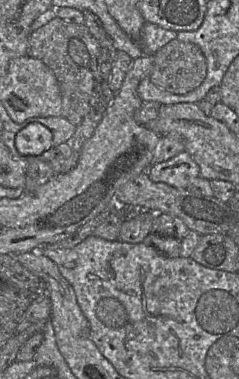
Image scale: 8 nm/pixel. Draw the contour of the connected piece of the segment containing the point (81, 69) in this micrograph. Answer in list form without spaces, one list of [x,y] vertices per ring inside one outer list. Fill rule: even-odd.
[[[58,16],[31,32],[28,56],[41,60],[54,73],[62,98],[62,114],[74,125],[79,125],[90,109],[96,80],[99,42],[85,24],[77,24]]]

